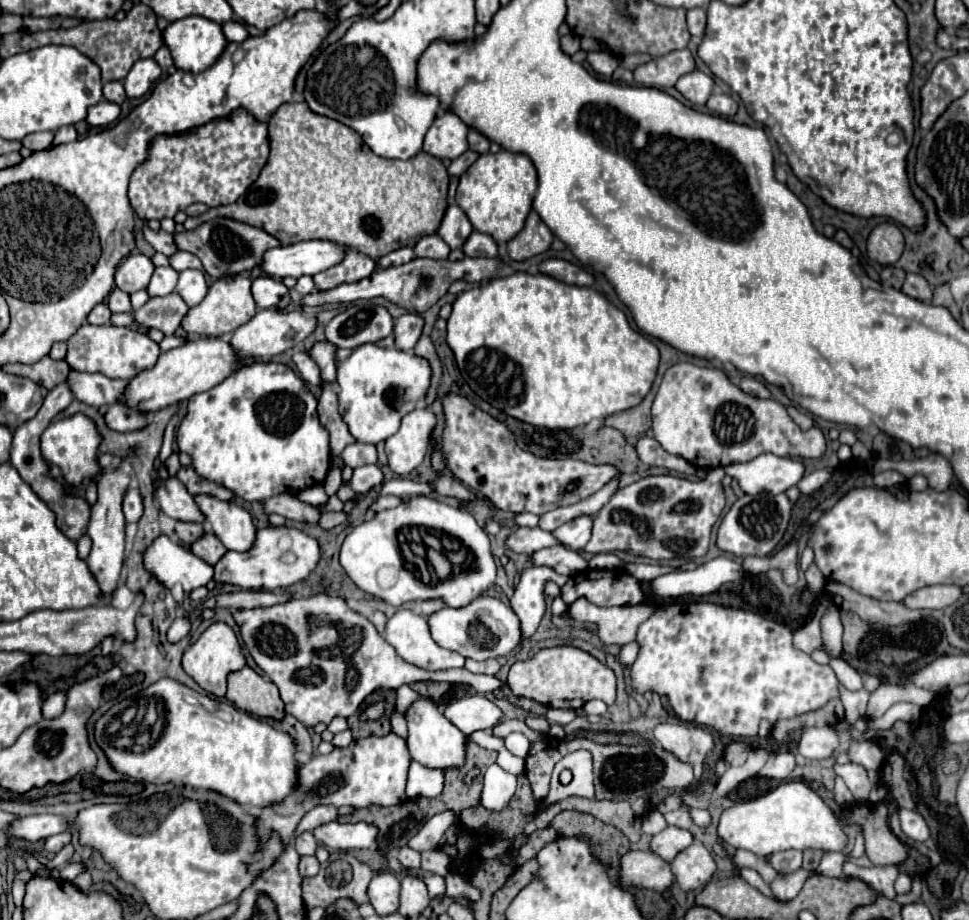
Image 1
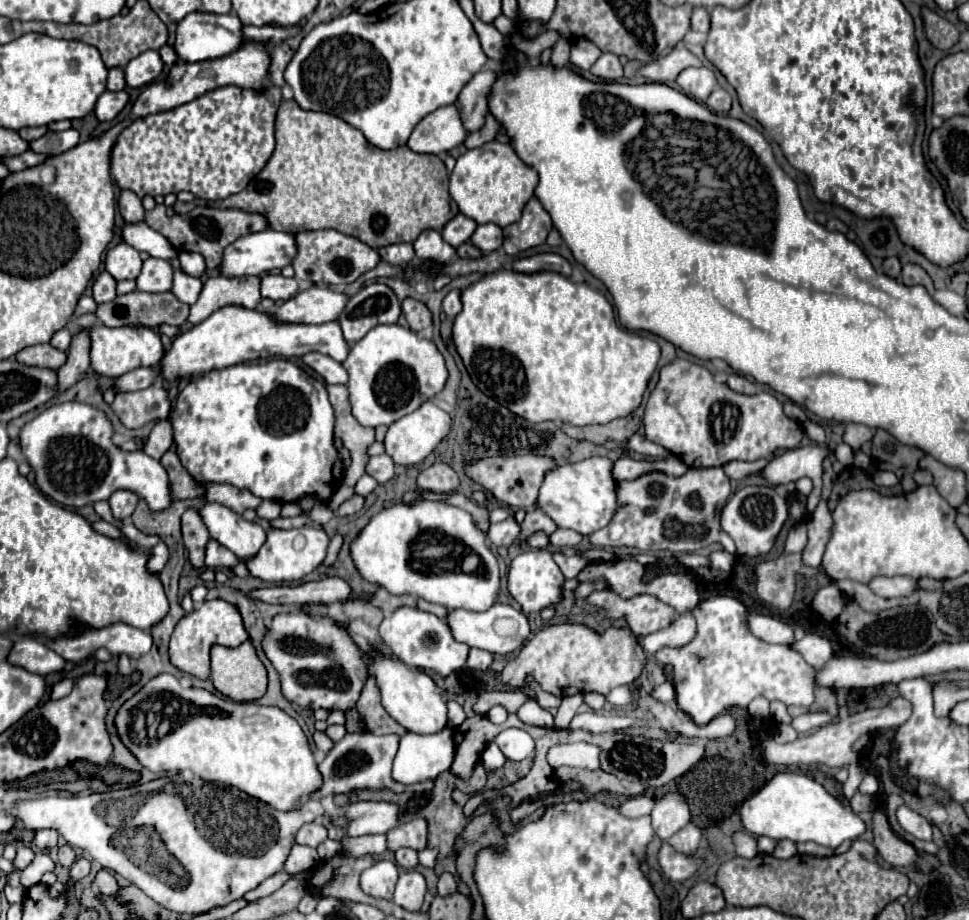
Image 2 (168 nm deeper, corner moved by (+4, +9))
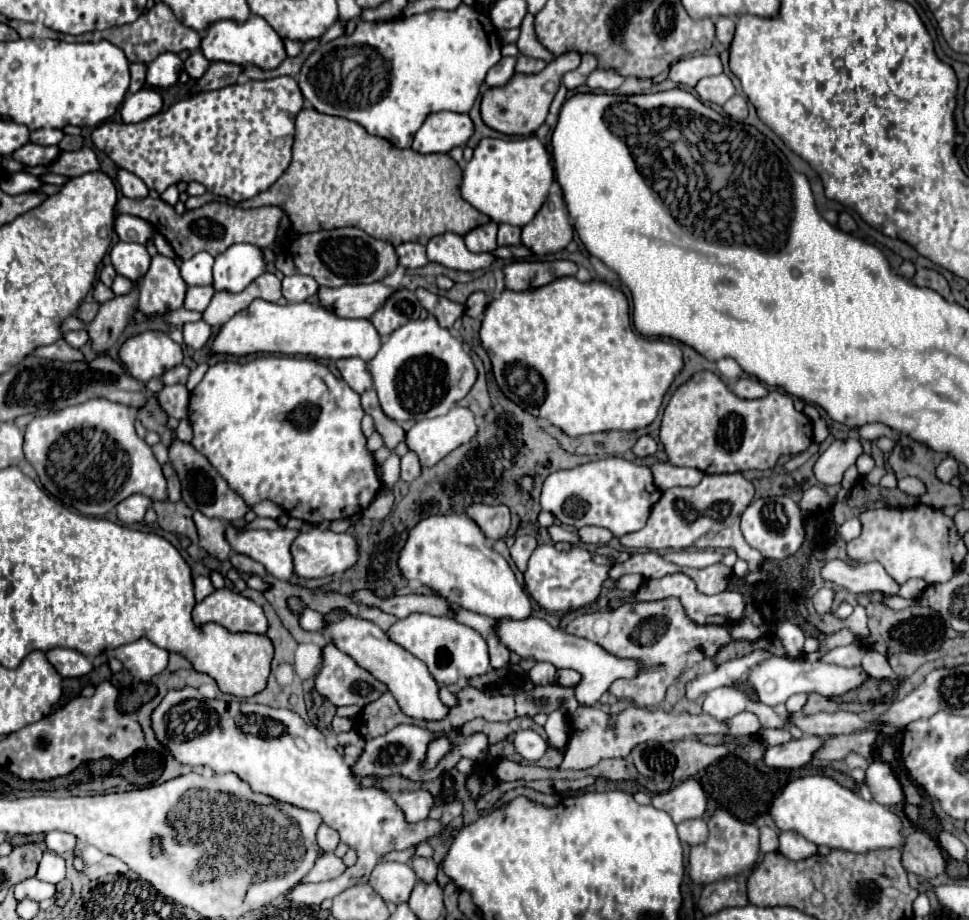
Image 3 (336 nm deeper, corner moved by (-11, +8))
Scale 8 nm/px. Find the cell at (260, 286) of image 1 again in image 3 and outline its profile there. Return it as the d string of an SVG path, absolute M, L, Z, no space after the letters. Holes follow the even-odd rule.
M294 273L294 275L282 279L282 295L290 303L306 301L308 297L316 295L316 291L318 291L318 283L312 277L308 277L308 275Z

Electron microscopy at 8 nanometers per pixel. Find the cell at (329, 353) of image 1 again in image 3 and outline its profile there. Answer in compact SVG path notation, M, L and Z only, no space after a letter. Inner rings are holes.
M264 299L252 301L250 309L236 313L224 323L212 339L214 355L244 357L252 353L280 353L280 355L308 355L318 359L344 359L360 357L370 361L382 341L368 319L340 319L316 303L268 303Z

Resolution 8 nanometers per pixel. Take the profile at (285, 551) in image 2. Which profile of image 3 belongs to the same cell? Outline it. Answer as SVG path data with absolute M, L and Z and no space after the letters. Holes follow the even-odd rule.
M314 527L308 533L302 533L292 543L292 561L294 561L294 575L304 579L320 579L334 573L344 573L350 565L354 565L358 557L358 543L348 533L334 533L334 531L320 531Z

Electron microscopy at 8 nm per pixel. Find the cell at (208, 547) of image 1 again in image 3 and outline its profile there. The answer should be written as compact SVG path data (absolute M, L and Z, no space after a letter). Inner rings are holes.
M232 553L230 555L230 563L242 573L250 573L250 575L264 575L266 573L264 565L260 565L258 561L252 561L250 557L240 555L240 553Z

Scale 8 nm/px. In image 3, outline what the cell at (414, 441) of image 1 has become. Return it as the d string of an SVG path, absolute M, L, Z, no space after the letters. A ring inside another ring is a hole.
M454 405L446 415L418 421L406 433L406 445L414 451L424 467L434 467L456 447L476 435L474 415L466 407Z

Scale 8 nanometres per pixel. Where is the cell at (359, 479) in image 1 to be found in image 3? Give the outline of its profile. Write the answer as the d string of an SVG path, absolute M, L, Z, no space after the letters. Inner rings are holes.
M408 451L400 461L400 479L414 481L418 475L420 475L420 461L418 461L416 453Z

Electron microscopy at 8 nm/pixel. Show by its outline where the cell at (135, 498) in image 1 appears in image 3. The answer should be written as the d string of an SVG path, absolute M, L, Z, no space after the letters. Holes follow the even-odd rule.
M136 493L136 495L128 497L128 499L124 499L124 501L116 507L118 519L120 519L122 523L126 523L126 525L140 523L140 521L144 519L144 513L146 513L148 505L150 505L150 499L144 497L144 495L140 495L140 493Z

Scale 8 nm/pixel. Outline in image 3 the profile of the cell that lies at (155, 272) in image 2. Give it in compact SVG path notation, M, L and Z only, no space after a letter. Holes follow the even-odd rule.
M156 255L140 285L138 309L148 315L162 315L182 307L186 295L186 281L174 259Z

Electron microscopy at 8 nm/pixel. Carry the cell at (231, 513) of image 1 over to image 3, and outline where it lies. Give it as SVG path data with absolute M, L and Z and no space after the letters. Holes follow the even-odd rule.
M304 523L300 531L296 529L278 529L278 531L256 531L256 529L238 529L234 525L226 525L226 541L236 553L248 555L254 561L262 563L266 571L282 581L288 581L292 573L292 555L290 543L302 533L312 529L312 525Z

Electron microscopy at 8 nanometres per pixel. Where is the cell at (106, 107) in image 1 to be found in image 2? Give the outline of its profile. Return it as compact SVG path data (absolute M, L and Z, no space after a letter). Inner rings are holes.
M125 90L121 92L103 92L97 100L97 108L95 108L95 114L101 122L109 122L113 120L123 108L125 104L129 102L129 94Z

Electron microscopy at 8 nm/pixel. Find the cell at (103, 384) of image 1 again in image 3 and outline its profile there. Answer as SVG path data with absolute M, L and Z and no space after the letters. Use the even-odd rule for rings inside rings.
M178 365L178 367L174 367L174 369L168 369L168 371L164 371L164 375L160 377L160 381L164 383L164 385L176 385L176 383L186 383L186 379L188 379L188 367L184 367L184 365Z

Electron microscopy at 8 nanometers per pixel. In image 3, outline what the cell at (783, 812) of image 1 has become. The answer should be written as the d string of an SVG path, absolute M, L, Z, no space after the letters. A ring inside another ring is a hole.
M808 775L790 781L772 803L770 815L780 831L800 833L808 841L832 849L866 853L872 849L904 845L900 819L890 813L888 807L874 801L864 801L854 791L840 787L834 779L824 775Z

